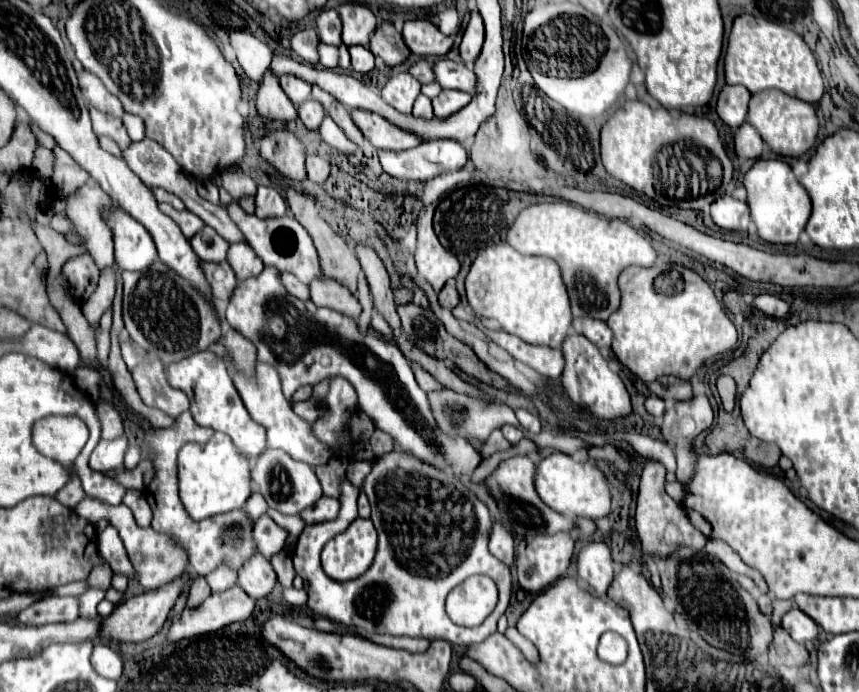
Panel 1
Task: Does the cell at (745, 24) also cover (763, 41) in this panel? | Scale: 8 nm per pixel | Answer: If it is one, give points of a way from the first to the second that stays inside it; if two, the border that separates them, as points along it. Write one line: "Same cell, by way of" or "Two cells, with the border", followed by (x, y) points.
Same cell, by way of (763, 35)

